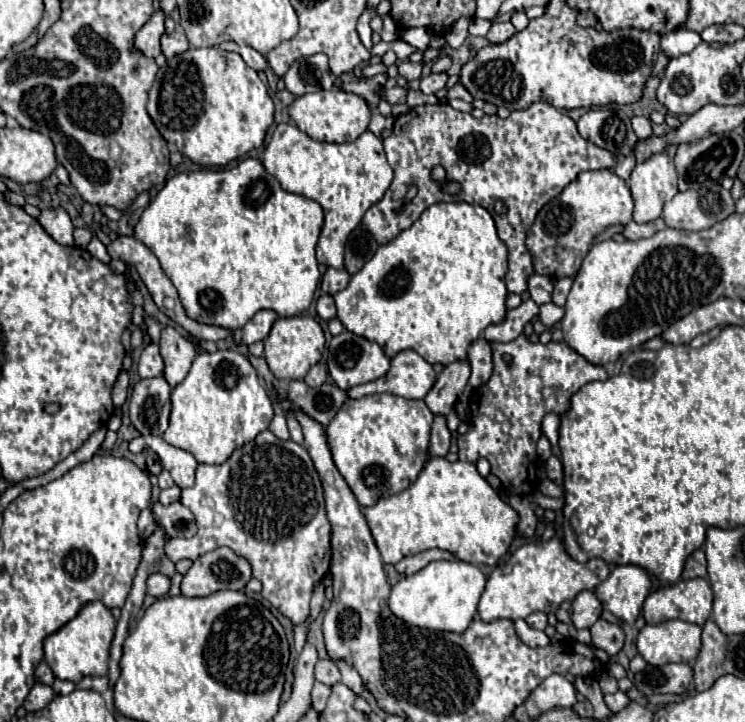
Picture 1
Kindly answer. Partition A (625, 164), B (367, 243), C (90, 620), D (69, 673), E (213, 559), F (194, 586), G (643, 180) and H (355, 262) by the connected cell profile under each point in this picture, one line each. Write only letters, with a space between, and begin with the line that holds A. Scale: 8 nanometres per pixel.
A
B H
C D
E F
G

